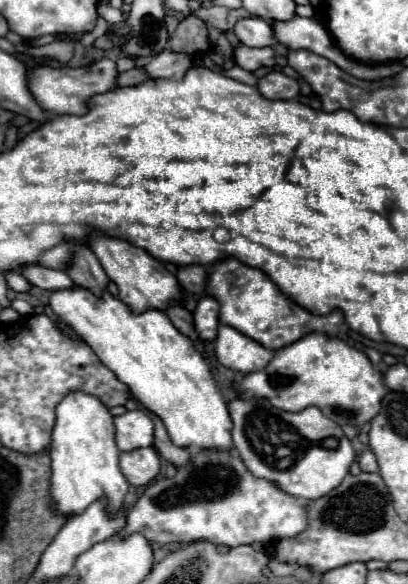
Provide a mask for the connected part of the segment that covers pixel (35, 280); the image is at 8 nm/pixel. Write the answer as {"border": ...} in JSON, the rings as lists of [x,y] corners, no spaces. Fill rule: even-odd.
{"border":[[[30,265],[20,271],[32,285],[46,289],[46,291],[58,291],[58,289],[72,289],[74,281],[68,277],[62,269],[46,269],[40,265]]]}

